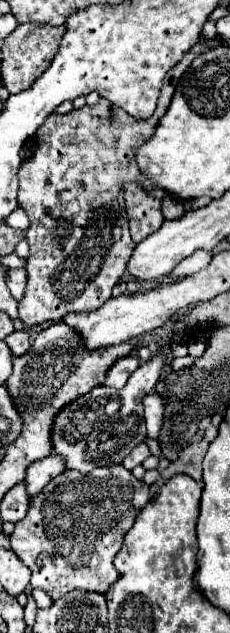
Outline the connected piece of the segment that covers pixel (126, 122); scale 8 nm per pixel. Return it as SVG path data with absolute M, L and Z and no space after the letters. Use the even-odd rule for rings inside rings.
M199 40L191 50L187 50L187 52L183 54L181 62L175 64L175 66L167 72L167 76L165 76L165 80L163 80L163 86L161 86L161 96L159 96L159 102L157 102L157 110L155 110L155 114L153 114L151 118L147 118L147 120L133 118L131 114L127 114L127 112L121 110L119 106L113 106L109 100L101 98L95 106L83 106L83 108L71 110L71 112L67 112L67 114L49 114L49 118L37 128L37 132L35 132L35 144L37 144L37 146L35 146L33 156L27 158L27 160L23 160L23 164L21 164L21 170L19 170L19 194L17 194L19 204L25 208L25 212L27 212L27 216L29 216L27 242L29 242L29 246L31 246L31 248L29 248L27 266L25 266L25 270L29 272L29 276L27 276L27 288L25 288L23 298L19 300L19 318L21 318L21 322L23 322L25 326L37 326L37 324L45 324L45 322L47 322L47 324L61 322L63 316L69 314L69 312L95 312L99 306L103 306L105 300L111 298L111 290L113 290L113 286L119 282L119 278L123 276L125 264L127 264L127 260L129 260L129 254L131 254L133 248L135 248L135 242L131 240L129 226L127 226L127 214L125 214L125 184L127 184L127 182L137 182L137 184L143 186L143 190L145 190L147 194L151 194L151 196L155 196L155 198L163 198L163 196L165 196L165 190L153 186L153 184L139 172L137 162L135 162L135 150L137 150L141 144L145 144L145 140L149 140L149 136L153 134L153 130L155 130L159 118L167 112L169 102L171 102L171 96L173 96L173 92L175 92L175 86L177 86L177 80L181 78L181 74L191 66L193 58L197 58L197 56L203 54L203 52L207 52L209 48L211 48L211 46L209 46L207 40ZM57 218L65 218L65 220L71 220L71 222L73 222L71 238L69 238L69 242L65 242L65 244L55 244L55 242L53 242L53 230L55 230L55 220L57 220Z

